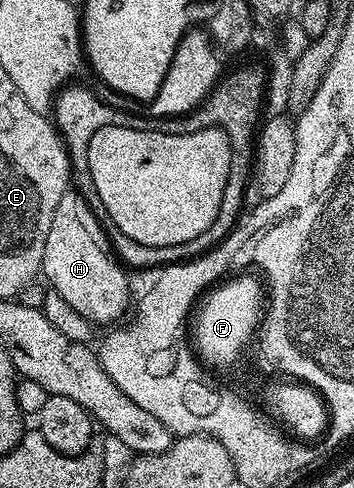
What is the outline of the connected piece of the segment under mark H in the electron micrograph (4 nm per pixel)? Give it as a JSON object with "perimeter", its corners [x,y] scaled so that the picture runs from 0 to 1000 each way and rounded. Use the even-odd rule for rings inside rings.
{"perimeter":[[[209,387],[184,391],[178,404],[167,404],[167,420],[155,420],[144,469],[133,469],[133,502],[121,502],[113,561],[147,596],[167,600],[167,609],[257,666],[336,652],[364,621],[356,549],[325,529],[291,457]]]}

